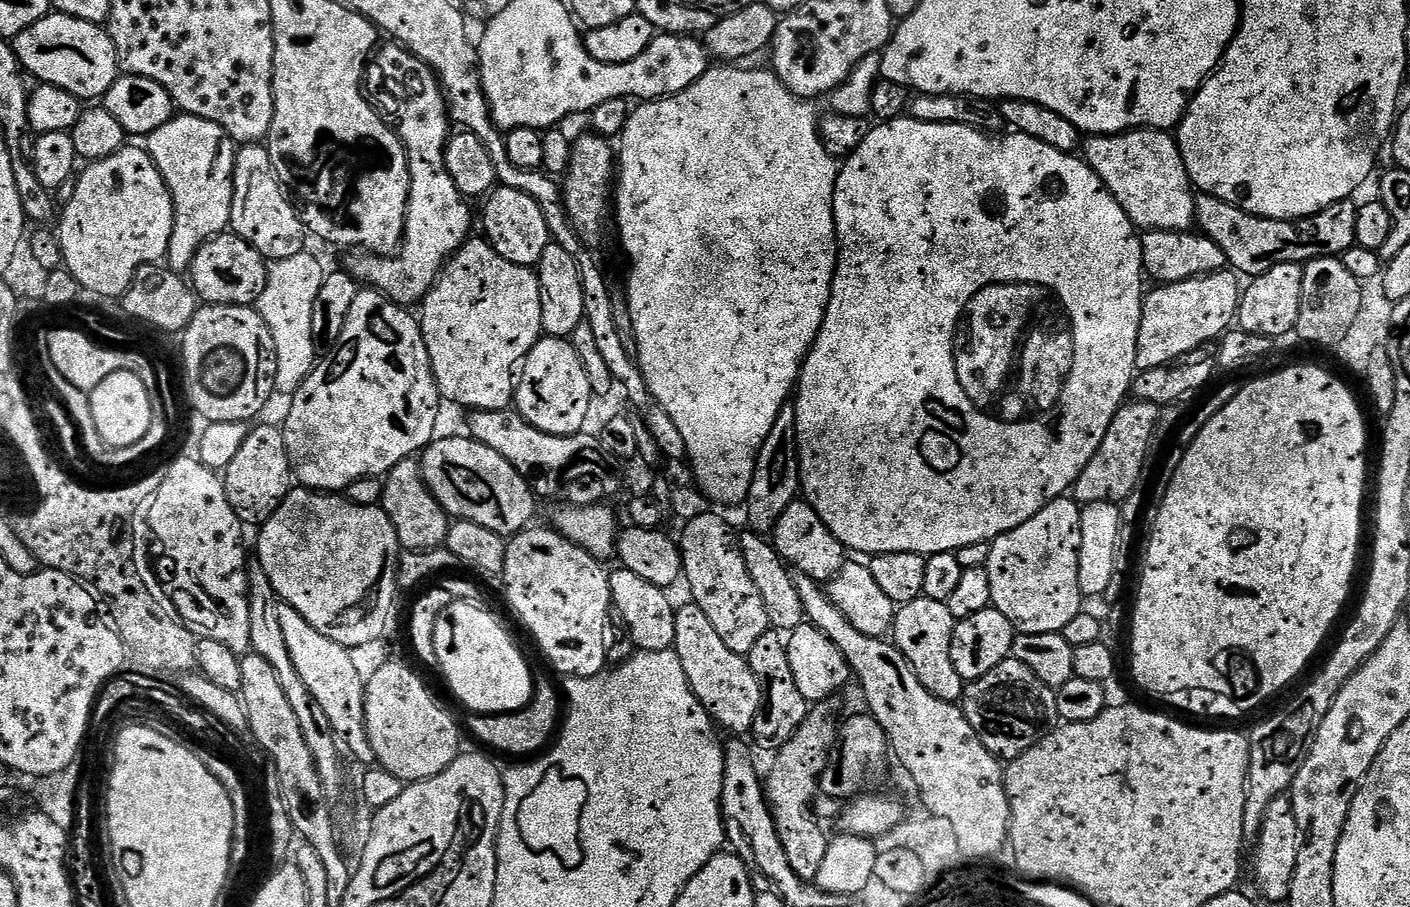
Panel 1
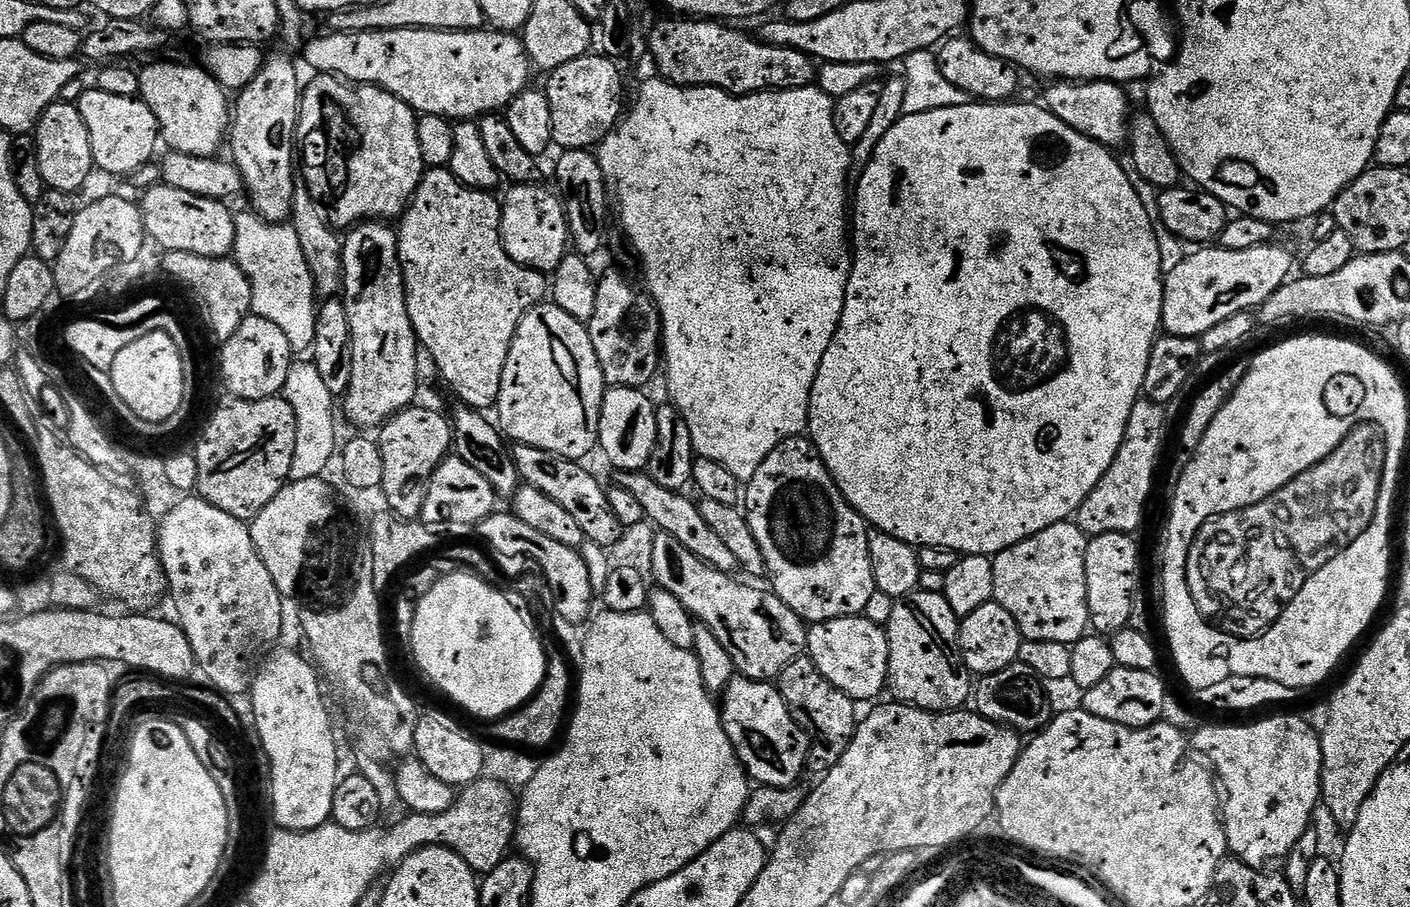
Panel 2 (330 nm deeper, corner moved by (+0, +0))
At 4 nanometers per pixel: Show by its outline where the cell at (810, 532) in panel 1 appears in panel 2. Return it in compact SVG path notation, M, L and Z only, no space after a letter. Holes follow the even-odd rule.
M807 435L791 436L790 439L784 440L768 455L766 462L762 462L762 466L758 466L754 478L747 481L742 492L742 504L746 509L750 530L754 530L754 538L758 538L758 546L762 546L762 558L766 565L766 576L767 579L772 579L771 591L775 592L776 597L782 602L786 602L786 606L790 606L790 610L797 612L801 620L819 622L842 618L843 616L858 616L866 612L870 596L877 591L874 566L871 560L870 525L868 521L862 518L862 514L858 514L858 510L854 510L854 506L850 506L850 502L842 494L839 484L830 474L826 462L820 457L820 451L816 449L815 444Z

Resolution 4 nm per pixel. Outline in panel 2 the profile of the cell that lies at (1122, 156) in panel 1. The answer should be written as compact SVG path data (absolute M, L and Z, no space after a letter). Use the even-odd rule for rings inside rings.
M1058 80L1047 86L1049 88L1045 90L1044 100L1042 99L1043 107L1053 112L1059 120L1109 150L1116 150L1119 144L1128 144L1130 111L1128 112L1128 96L1124 93L1126 88L1123 83L1115 84L1109 80Z

